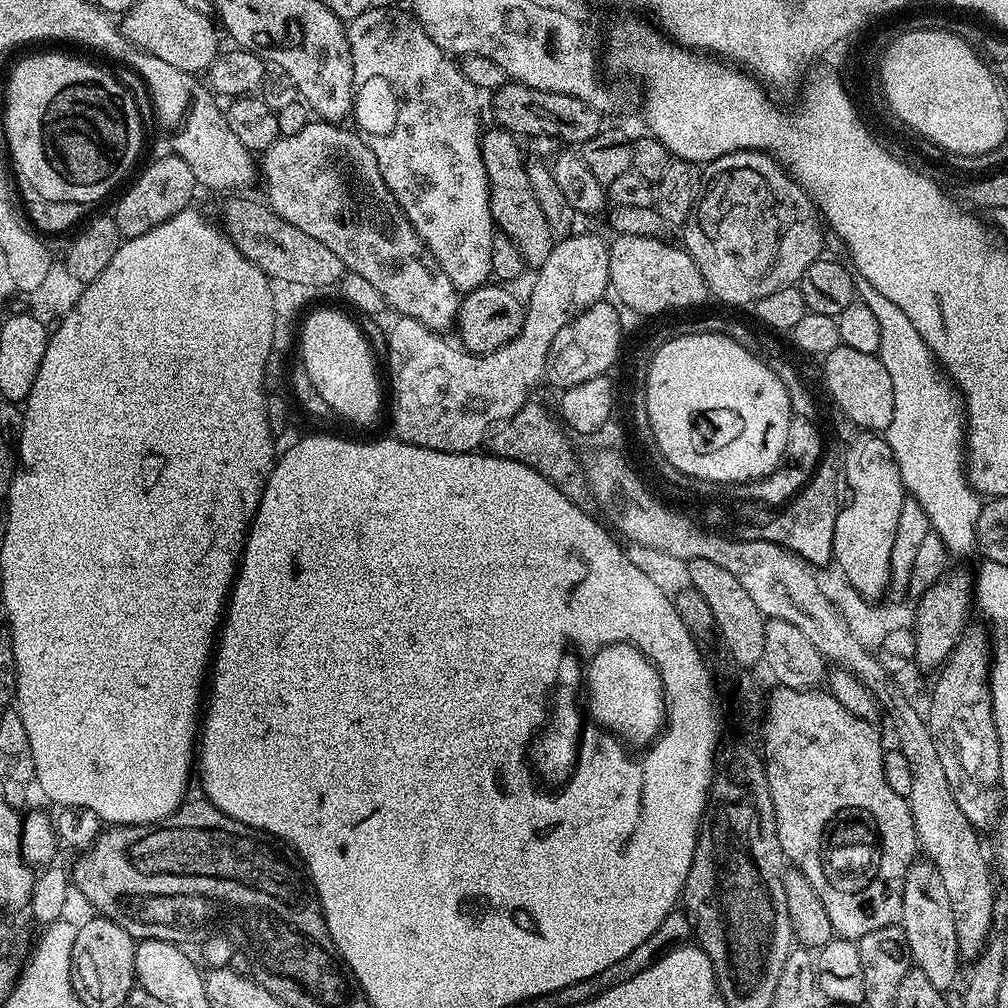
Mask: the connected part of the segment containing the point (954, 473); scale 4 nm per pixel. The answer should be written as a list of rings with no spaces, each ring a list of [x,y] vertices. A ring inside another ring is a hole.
[[[865,283],[859,285],[858,296],[874,310],[874,318],[878,318],[882,330],[878,355],[882,366],[890,373],[890,382],[894,382],[894,418],[886,430],[886,439],[900,471],[904,491],[926,510],[931,531],[940,535],[949,553],[953,557],[968,556],[972,548],[974,552],[977,547],[976,523],[982,500],[972,491],[962,467],[961,445],[960,448],[956,445],[956,439],[962,436],[961,421],[959,424],[952,420],[952,407],[958,404],[957,393],[943,375],[936,376],[936,357],[926,342],[922,342],[918,330],[914,330],[914,322],[910,322],[890,298],[882,298],[874,286]]]

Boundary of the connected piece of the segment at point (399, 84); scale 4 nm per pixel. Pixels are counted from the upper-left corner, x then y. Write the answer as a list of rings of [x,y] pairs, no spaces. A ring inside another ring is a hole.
[[[373,6],[367,12],[347,21],[346,31],[350,42],[350,54],[354,58],[352,87],[354,89],[354,120],[356,116],[357,124],[355,127],[363,133],[366,146],[370,146],[374,158],[378,158],[378,170],[382,170],[382,178],[386,182],[386,186],[394,194],[398,206],[411,222],[416,231],[416,237],[426,245],[429,256],[444,271],[446,278],[450,278],[456,291],[467,294],[473,292],[475,288],[489,283],[492,276],[490,246],[494,235],[494,225],[490,214],[490,190],[486,178],[486,166],[482,162],[482,150],[480,149],[482,127],[480,128],[480,100],[476,97],[478,89],[464,76],[461,65],[449,53],[443,52],[438,46],[438,42],[434,42],[434,38],[430,38],[430,34],[426,34],[426,30],[417,22],[415,15],[405,12],[395,12],[392,8]]]

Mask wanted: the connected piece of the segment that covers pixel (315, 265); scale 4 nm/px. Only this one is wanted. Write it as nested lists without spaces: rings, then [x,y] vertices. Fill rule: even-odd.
[[[228,200],[224,204],[224,220],[222,227],[225,236],[238,246],[238,250],[258,270],[266,274],[283,276],[288,280],[299,280],[309,284],[326,284],[329,281],[339,283],[346,274],[344,263],[334,250],[322,246],[318,238],[310,238],[298,226],[290,226],[272,212],[267,203],[256,200]]]

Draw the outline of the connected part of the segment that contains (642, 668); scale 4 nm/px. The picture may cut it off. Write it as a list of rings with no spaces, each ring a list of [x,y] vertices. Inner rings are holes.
[[[605,644],[589,660],[588,706],[597,725],[625,745],[651,745],[666,727],[666,693],[656,665],[634,644]]]

